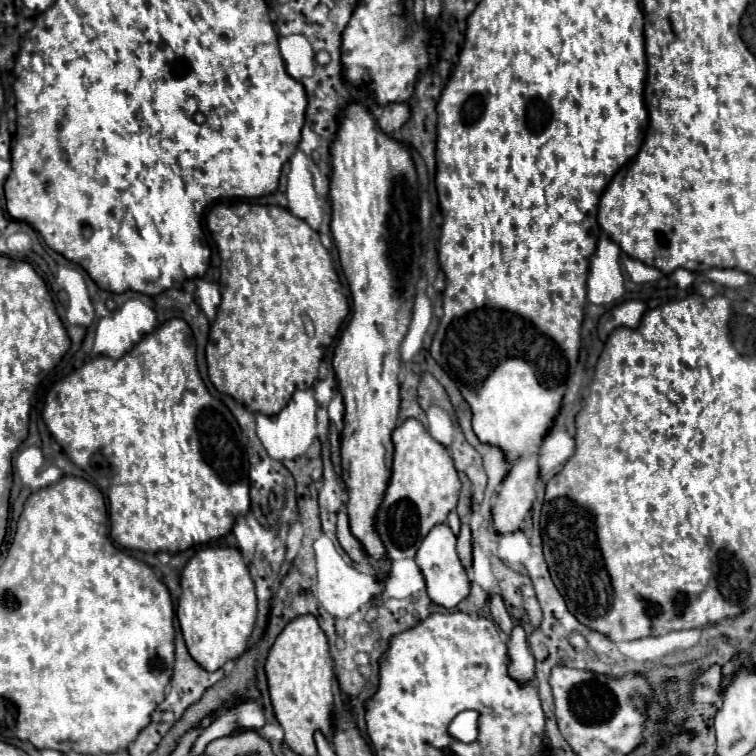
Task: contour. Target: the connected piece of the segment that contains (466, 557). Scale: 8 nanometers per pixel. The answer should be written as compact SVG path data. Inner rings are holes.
M462 522L460 534L458 534L458 556L464 564L464 568L470 568L472 564L472 536L470 536L470 526Z

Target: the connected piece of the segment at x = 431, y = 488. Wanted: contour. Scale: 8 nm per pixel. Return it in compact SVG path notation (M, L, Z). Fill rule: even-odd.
M414 418L404 420L394 432L392 432L392 442L394 442L394 464L392 464L392 476L388 480L388 488L384 492L382 504L378 506L374 528L380 534L380 540L386 550L386 560L400 560L400 558L414 558L422 540L426 534L436 526L446 522L446 516L456 508L458 502L458 492L460 492L460 480L454 468L454 462L444 446L436 442L428 430Z

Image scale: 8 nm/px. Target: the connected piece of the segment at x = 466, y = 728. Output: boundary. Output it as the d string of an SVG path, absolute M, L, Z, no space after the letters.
M464 710L448 726L450 736L460 742L474 742L478 738L478 712Z

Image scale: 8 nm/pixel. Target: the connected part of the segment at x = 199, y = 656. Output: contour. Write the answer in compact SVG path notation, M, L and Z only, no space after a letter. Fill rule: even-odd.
M202 548L198 550L188 564L182 570L182 594L178 600L178 622L184 636L184 642L188 646L188 652L204 670L220 670L228 660L236 660L244 654L248 648L248 638L252 634L254 622L256 622L256 594L254 594L254 582L250 578L248 566L244 564L242 554L236 548Z

